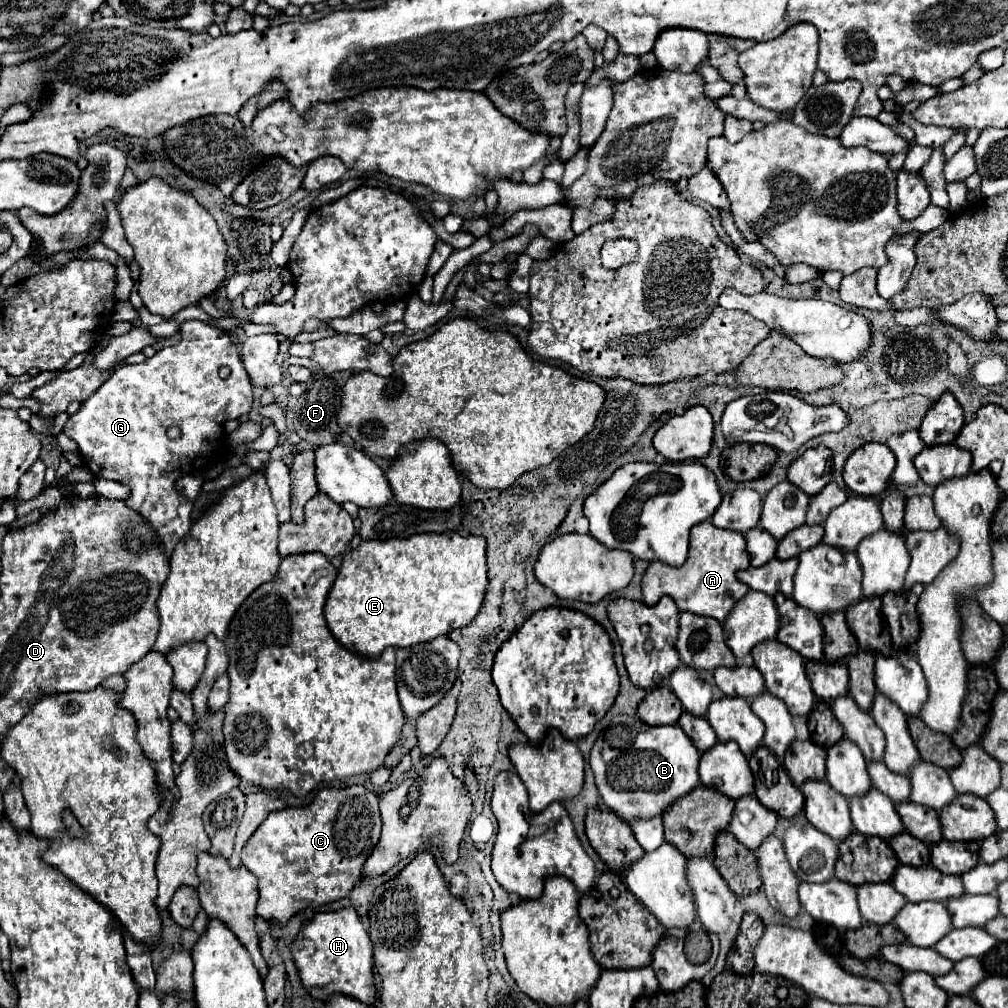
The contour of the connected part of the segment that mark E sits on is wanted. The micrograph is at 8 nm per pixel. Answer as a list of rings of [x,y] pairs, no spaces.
[[[457,531],[447,533],[423,533],[405,539],[387,541],[361,541],[357,549],[345,553],[337,579],[327,595],[325,619],[333,637],[349,651],[363,657],[377,657],[389,645],[411,647],[417,643],[431,641],[451,629],[465,627],[481,609],[481,599],[487,589],[487,559],[485,559],[485,537],[469,535],[463,537]]]

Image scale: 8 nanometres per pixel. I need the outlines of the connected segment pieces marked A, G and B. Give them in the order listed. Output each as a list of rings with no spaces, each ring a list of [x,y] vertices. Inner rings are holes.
[[[703,521],[691,529],[689,557],[681,567],[669,567],[653,561],[643,575],[643,603],[655,605],[663,595],[669,595],[681,611],[695,615],[707,615],[717,621],[725,621],[735,603],[749,591],[735,573],[749,567],[749,553],[745,547],[745,537],[735,531],[719,529],[711,521]]]
[[[197,319],[185,321],[181,325],[181,333],[183,339],[177,345],[157,351],[145,363],[117,365],[113,375],[87,401],[81,403],[79,413],[71,415],[63,429],[71,439],[77,441],[79,453],[83,455],[83,461],[93,477],[111,479],[131,489],[125,503],[155,531],[165,557],[171,557],[175,545],[185,539],[191,529],[193,503],[175,487],[175,483],[193,469],[205,469],[209,461],[225,461],[231,457],[231,453],[227,453],[223,447],[223,425],[229,419],[239,419],[253,405],[253,387],[247,371],[243,369],[237,345],[231,341],[229,333]],[[223,365],[231,367],[229,379],[219,377],[219,367]],[[173,425],[181,431],[179,439],[167,437],[167,429]]]
[[[615,715],[609,723],[609,727],[597,737],[593,749],[591,749],[591,769],[595,773],[597,789],[601,793],[603,805],[609,807],[613,813],[617,813],[623,821],[633,823],[635,817],[657,817],[661,815],[671,801],[677,801],[683,797],[683,793],[693,791],[699,785],[699,765],[701,753],[695,749],[693,741],[683,733],[679,725],[661,725],[661,727],[651,727],[643,723],[637,715]]]

